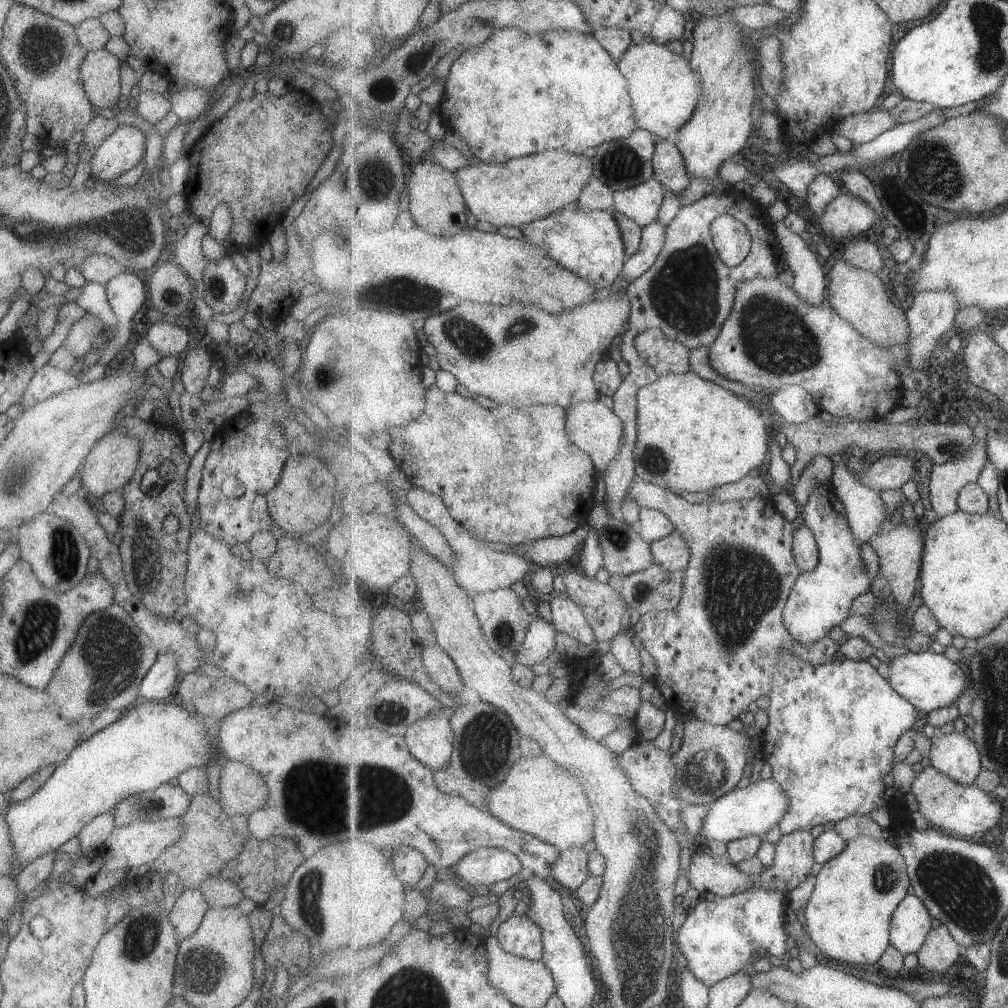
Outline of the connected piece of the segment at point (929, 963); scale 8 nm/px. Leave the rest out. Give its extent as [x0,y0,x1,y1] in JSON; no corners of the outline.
[917,924,966,974]

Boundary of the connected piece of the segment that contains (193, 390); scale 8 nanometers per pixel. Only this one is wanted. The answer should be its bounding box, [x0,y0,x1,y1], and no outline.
[179,349,211,396]

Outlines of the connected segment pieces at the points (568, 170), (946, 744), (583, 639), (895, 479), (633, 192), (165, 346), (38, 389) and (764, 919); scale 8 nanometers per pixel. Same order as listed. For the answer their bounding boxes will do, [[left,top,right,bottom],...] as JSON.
[[455,150,594,229],[928,728,984,786],[548,598,598,645],[856,456,915,492],[614,177,666,228],[145,319,189,357],[17,364,80,409],[677,885,790,988]]

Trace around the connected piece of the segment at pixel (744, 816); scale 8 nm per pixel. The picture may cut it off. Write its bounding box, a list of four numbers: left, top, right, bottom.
[699,778,788,849]

